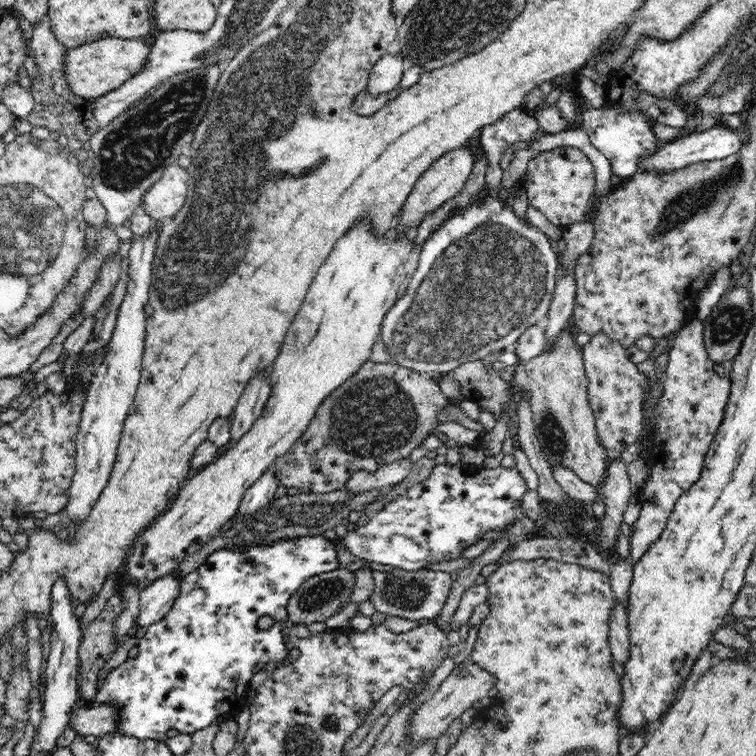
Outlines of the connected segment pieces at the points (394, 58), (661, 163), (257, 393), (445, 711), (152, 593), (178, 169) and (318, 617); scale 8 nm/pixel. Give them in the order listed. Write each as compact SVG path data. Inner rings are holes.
M400 51L382 56L372 67L367 88L372 94L388 92L399 86L404 71L405 57Z
M726 122L718 124L709 130L699 133L687 133L679 136L673 141L661 143L658 152L641 162L641 170L653 170L653 172L668 172L668 170L678 170L688 164L697 164L706 160L722 160L728 156L736 154L742 150L742 137Z
M271 368L269 369L269 376L254 377L252 378L252 382L248 382L248 386L246 386L246 390L244 390L244 394L242 394L242 398L240 398L240 402L238 402L238 406L232 411L230 417L230 433L231 440L234 440L234 442L242 440L242 436L254 426L254 422L258 420L263 408L266 407L271 394L270 372Z
M471 658L455 664L450 675L442 682L438 690L434 692L432 698L422 703L411 718L409 722L411 744L416 746L422 740L438 738L441 734L444 734L446 728L450 726L450 723L455 718L458 718L460 714L464 714L465 710L475 708L474 706L478 704L479 700L482 700L496 686L496 675L476 664Z
M173 571L139 592L139 615L136 618L135 627L138 625L149 627L164 618L180 594L181 580L182 578Z
M175 164L164 169L159 181L146 191L143 207L154 222L166 221L176 216L184 206L189 189L187 169Z
M336 568L311 576L288 601L288 620L294 624L324 622L350 598L354 588L352 571Z

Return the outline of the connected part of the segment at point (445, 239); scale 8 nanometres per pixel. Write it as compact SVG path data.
M522 107L510 110L500 120L482 128L479 144L484 158L488 160L485 186L490 186L490 192L494 192L481 203L474 202L445 220L421 246L416 273L406 284L403 297L384 317L378 338L386 344L388 352L394 357L394 364L429 376L452 372L460 364L482 360L494 350L512 349L528 327L538 324L547 316L558 279L556 253L552 251L547 235L533 225L526 226L497 196L502 180L499 165L504 150L511 144L532 141L539 135L536 117Z

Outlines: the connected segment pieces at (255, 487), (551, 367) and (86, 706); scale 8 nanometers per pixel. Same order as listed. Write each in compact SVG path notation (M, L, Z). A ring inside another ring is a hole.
M272 469L266 471L244 494L237 514L249 515L266 508L274 499L278 485L278 477Z
M572 326L564 329L553 349L544 350L534 359L519 361L511 370L513 385L520 393L530 393L538 442L550 468L564 467L574 471L580 480L600 486L609 468L606 451L600 445L595 428L595 416L587 398L588 380L580 347L574 345Z
M81 700L70 710L68 727L83 737L111 735L116 728L116 709L108 703L96 705Z

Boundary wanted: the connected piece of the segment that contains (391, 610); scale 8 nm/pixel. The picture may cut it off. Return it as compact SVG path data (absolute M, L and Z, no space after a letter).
M392 567L389 571L374 571L372 576L374 588L368 600L373 604L376 612L423 622L432 621L440 614L453 583L448 572L428 568L404 570Z

